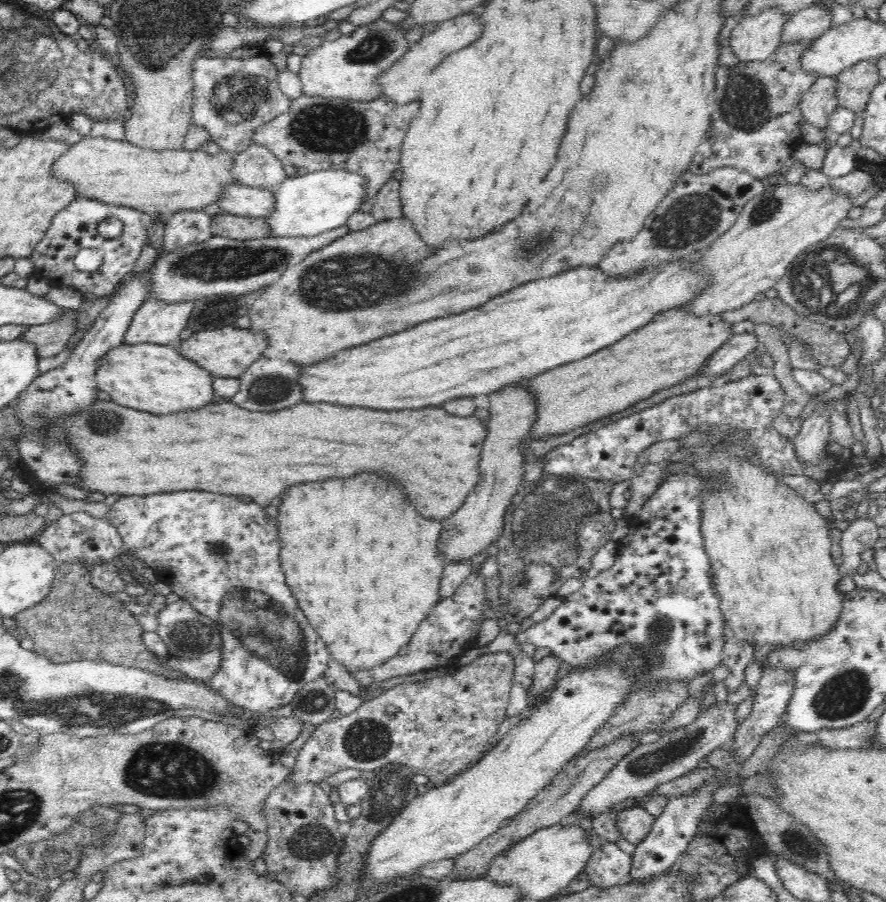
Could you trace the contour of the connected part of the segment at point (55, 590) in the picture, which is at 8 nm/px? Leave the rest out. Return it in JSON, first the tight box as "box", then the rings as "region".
{"box":[14,562,196,682],"region":[[[64,562],[58,564],[55,570],[55,577],[52,579],[52,588],[48,594],[33,607],[20,612],[14,617],[16,625],[26,630],[26,636],[34,641],[33,652],[44,656],[48,661],[55,664],[64,664],[66,662],[76,662],[78,660],[106,661],[108,663],[138,668],[160,674],[165,678],[178,678],[187,680],[187,682],[196,682],[188,679],[186,675],[172,669],[164,669],[162,663],[158,661],[158,656],[150,652],[144,646],[142,636],[145,633],[139,626],[138,617],[125,610],[122,607],[122,601],[116,598],[114,594],[104,594],[100,589],[90,583],[90,574],[92,568],[87,568],[83,562]]]}

